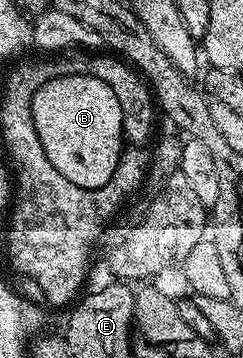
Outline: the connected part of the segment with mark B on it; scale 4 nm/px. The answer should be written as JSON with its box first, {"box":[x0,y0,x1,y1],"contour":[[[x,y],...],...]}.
{"box":[34,79,126,186],"contour":[[[65,79],[44,87],[44,91],[36,95],[34,129],[38,129],[38,135],[42,137],[42,147],[48,148],[56,167],[64,175],[68,175],[68,178],[76,180],[76,183],[85,183],[85,186],[96,186],[107,179],[116,161],[117,151],[124,151],[126,147],[122,105],[118,103],[112,84],[104,80],[98,83],[95,79]]]}

